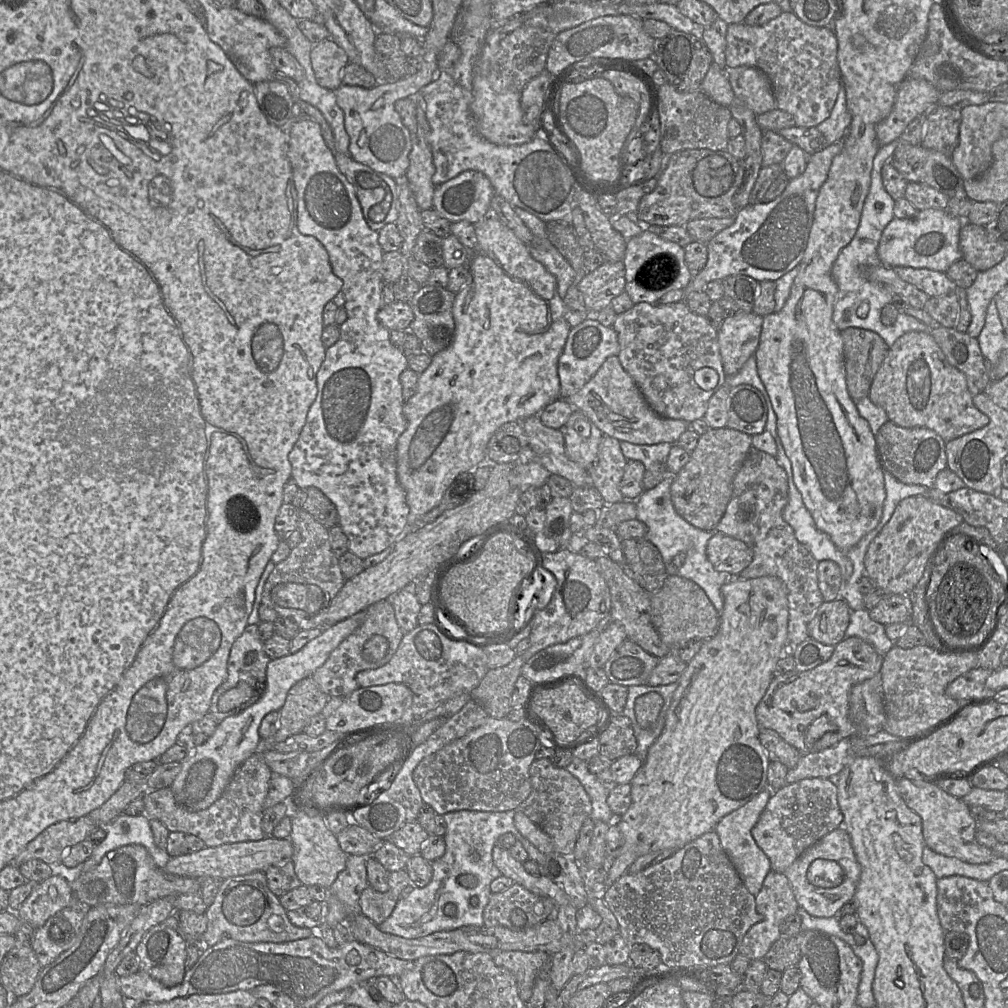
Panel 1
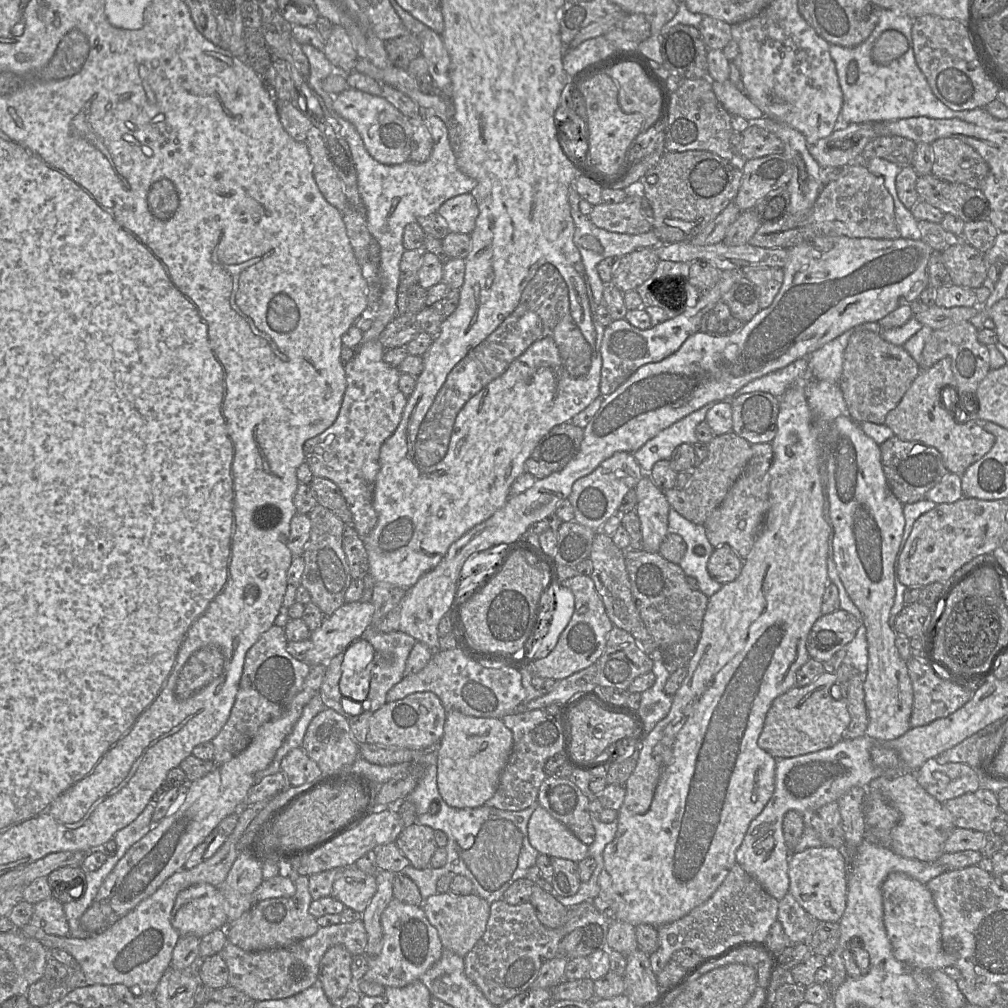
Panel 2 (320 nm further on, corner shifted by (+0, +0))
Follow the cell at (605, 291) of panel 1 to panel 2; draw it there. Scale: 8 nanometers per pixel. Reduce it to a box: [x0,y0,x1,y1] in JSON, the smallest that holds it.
[609,248,659,293]

